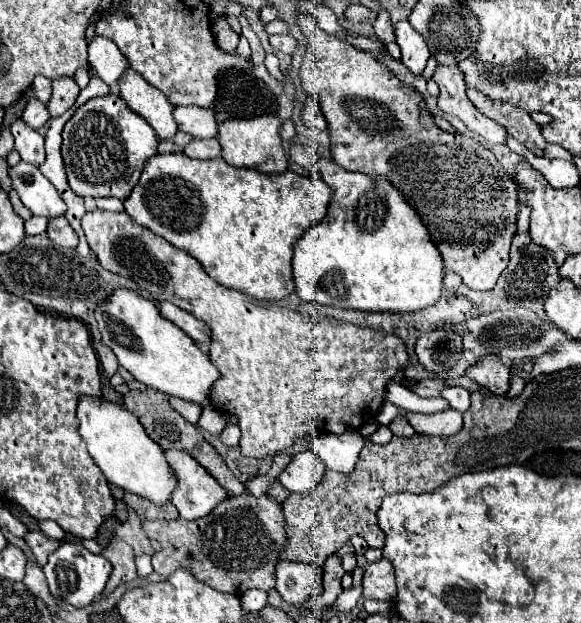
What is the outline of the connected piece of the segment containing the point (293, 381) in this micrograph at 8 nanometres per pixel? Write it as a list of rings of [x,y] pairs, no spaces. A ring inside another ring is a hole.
[[[96,209],[86,213],[82,217],[82,229],[90,249],[96,253],[104,269],[132,279],[156,301],[170,301],[180,309],[190,311],[196,319],[208,323],[212,329],[210,361],[220,371],[218,381],[212,385],[210,399],[220,413],[238,417],[238,427],[242,429],[240,449],[246,457],[264,459],[282,453],[282,449],[292,447],[298,439],[312,435],[314,431],[340,435],[374,421],[384,405],[386,385],[394,381],[396,373],[410,363],[406,345],[398,335],[384,335],[384,331],[372,331],[368,327],[356,327],[352,323],[328,317],[316,319],[314,325],[312,317],[304,313],[296,313],[272,303],[262,305],[262,301],[250,295],[222,287],[202,271],[200,263],[192,259],[192,255],[172,247],[164,237],[158,237],[150,229],[140,227],[126,211],[110,213]]]

